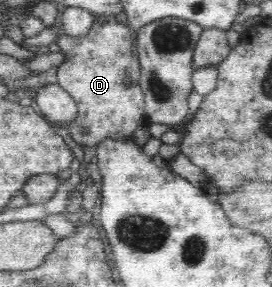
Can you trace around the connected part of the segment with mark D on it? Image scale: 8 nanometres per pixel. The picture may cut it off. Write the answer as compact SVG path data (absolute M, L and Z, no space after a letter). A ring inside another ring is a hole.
M96 17L93 27L87 35L83 37L67 37L60 35L57 37L57 45L61 54L67 54L67 61L63 61L57 67L57 80L62 89L78 104L78 119L75 122L63 125L71 138L77 144L83 146L97 147L105 139L132 139L135 130L139 125L150 125L150 121L145 112L144 94L140 87L140 76L142 67L137 57L133 55L133 37L129 34L128 24L122 18ZM129 76L131 85L127 86L125 78ZM82 129L87 129L87 133L82 133Z

